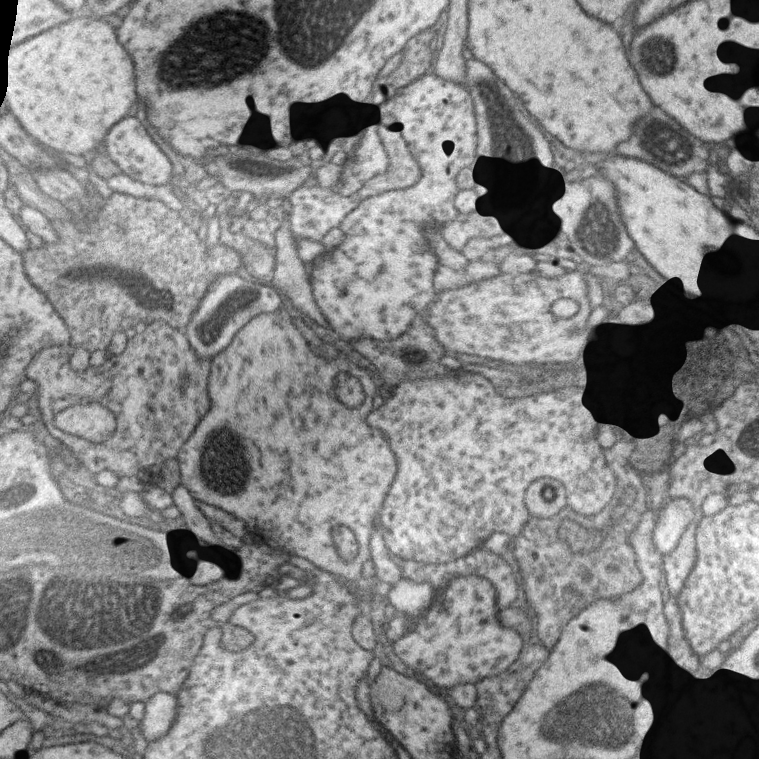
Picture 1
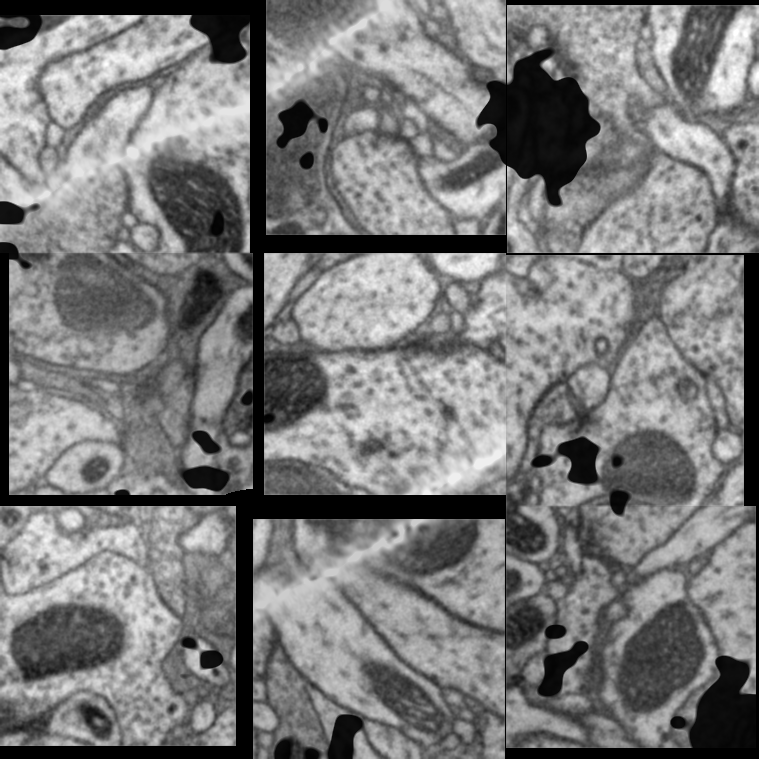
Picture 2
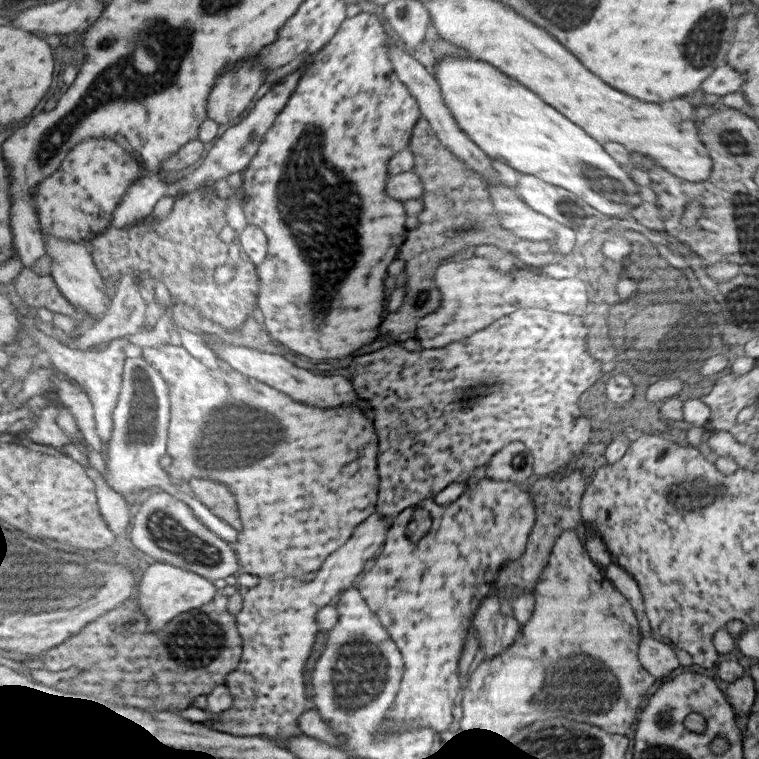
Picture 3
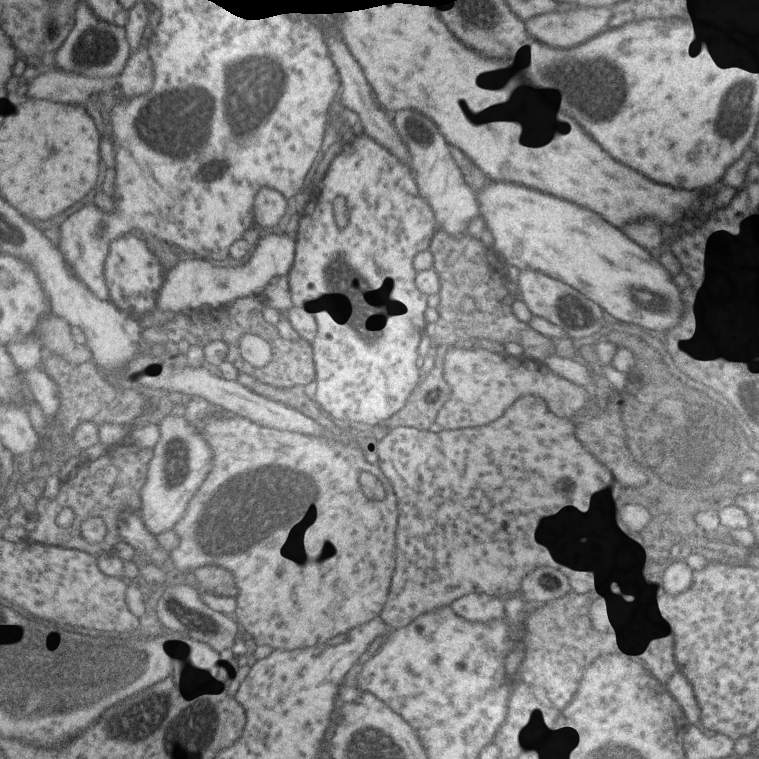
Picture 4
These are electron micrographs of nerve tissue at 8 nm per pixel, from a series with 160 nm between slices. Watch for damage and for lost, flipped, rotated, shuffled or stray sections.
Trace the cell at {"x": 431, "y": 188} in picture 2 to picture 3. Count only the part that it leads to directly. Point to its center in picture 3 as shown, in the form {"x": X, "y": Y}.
{"x": 141, "y": 426}

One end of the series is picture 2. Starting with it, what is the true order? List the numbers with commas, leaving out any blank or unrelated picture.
2, 3, 4, 1

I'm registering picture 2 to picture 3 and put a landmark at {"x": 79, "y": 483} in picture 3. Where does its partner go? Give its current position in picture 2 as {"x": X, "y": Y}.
{"x": 437, "y": 186}

